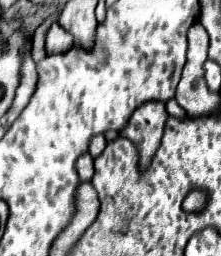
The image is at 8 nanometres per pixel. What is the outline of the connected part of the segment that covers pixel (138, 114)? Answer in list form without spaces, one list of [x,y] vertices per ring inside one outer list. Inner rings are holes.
[[[145,103],[131,117],[127,131],[123,131],[123,137],[131,139],[137,145],[143,169],[147,167],[149,159],[155,155],[155,151],[161,143],[167,117],[169,115],[167,115],[163,103]]]

